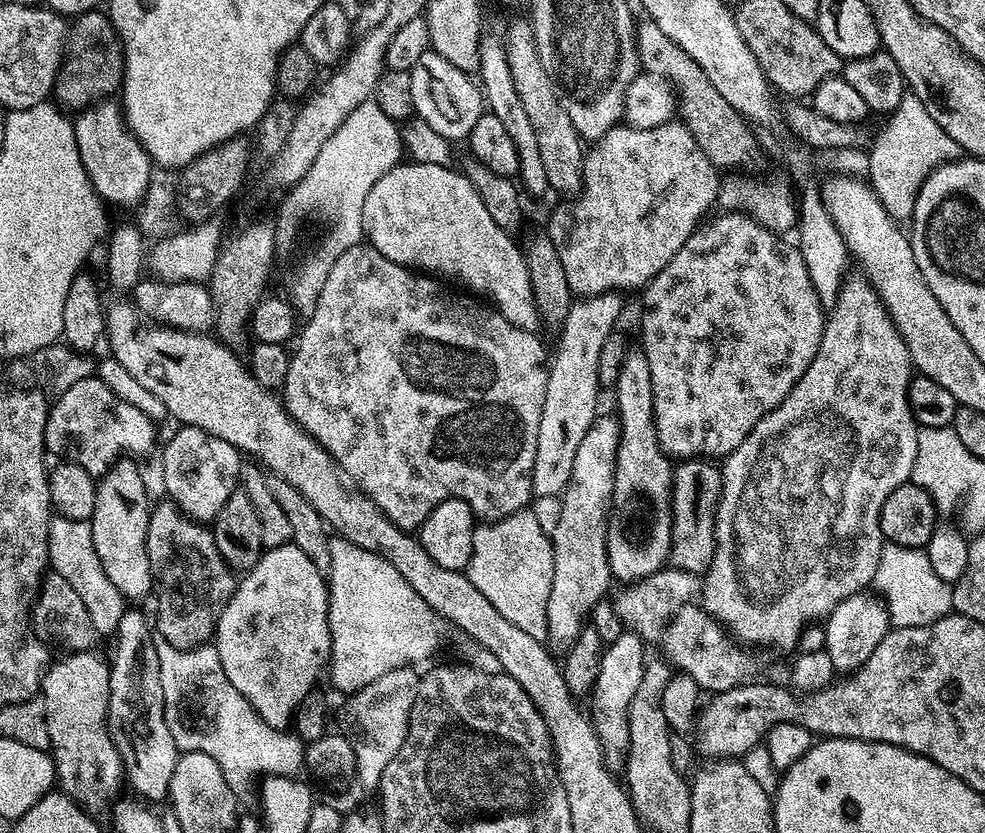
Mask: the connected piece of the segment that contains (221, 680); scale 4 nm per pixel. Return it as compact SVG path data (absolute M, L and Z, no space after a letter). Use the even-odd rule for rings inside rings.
M167 642L157 643L158 670L162 674L162 698L166 726L170 726L170 734L174 737L177 749L181 753L202 751L214 758L222 768L226 782L237 794L243 794L248 783L255 776L291 776L305 767L305 743L299 735L291 736L291 731L272 728L262 722L260 715L234 690L230 678L222 670L222 662L218 658L218 650L211 644L201 644L199 648L176 648Z

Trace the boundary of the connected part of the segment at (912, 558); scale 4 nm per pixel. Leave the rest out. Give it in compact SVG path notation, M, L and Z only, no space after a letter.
M885 543L878 570L874 570L871 587L883 600L888 611L888 623L892 628L926 626L938 622L938 618L953 611L952 589L934 572L927 551Z

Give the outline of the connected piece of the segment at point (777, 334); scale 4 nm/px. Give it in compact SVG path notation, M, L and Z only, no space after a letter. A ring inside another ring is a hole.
M725 211L720 215L724 216L713 215L707 223L697 227L679 254L672 258L655 278L648 281L642 292L644 295L642 349L652 366L654 386L652 409L655 412L656 433L660 439L660 449L672 458L723 458L730 455L744 441L746 434L754 430L756 423L765 414L777 408L790 394L798 378L809 368L810 362L814 362L824 333L826 309L820 304L818 294L814 290L814 282L810 282L810 270L806 270L806 262L802 262L799 247L792 245L791 248L790 245L783 244L780 241L783 239L777 233L762 227L751 216L746 216L742 212Z

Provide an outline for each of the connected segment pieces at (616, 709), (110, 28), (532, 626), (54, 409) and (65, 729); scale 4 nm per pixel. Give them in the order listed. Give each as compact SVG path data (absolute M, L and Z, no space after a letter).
M627 630L615 642L610 642L602 654L596 685L592 687L590 693L590 701L592 700L590 719L596 726L598 742L604 752L604 762L612 770L623 769L628 755L628 743L630 742L628 711L630 710L630 698L634 698L634 690L638 690L638 682L642 682L646 663L644 648L646 648L645 641Z
M93 10L84 12L81 16L75 17L71 21L70 31L67 33L67 41L63 48L63 60L57 72L54 100L61 109L76 108L83 110L91 108L92 105L109 99L113 94L119 93L120 85L124 81L124 48L120 44L120 39L116 36L116 31L111 20L103 11Z
M527 508L505 519L477 525L466 575L504 618L538 641L548 636L546 607L553 585L552 541L537 516Z
M99 375L82 376L63 389L56 401L51 401L48 421L44 427L44 447L56 458L67 458L82 466L92 477L105 476L122 454L141 458L156 444L157 425L138 406L122 402L102 382Z
M95 651L73 652L65 655L65 660L49 663L48 671L44 673L42 699L46 706L46 726L50 726L50 755L56 762L56 778L59 791L75 801L84 802L88 792L96 800L104 800L107 796L115 797L121 787L126 784L124 763L114 746L111 734L108 733L108 687L110 678L109 661L95 656Z

